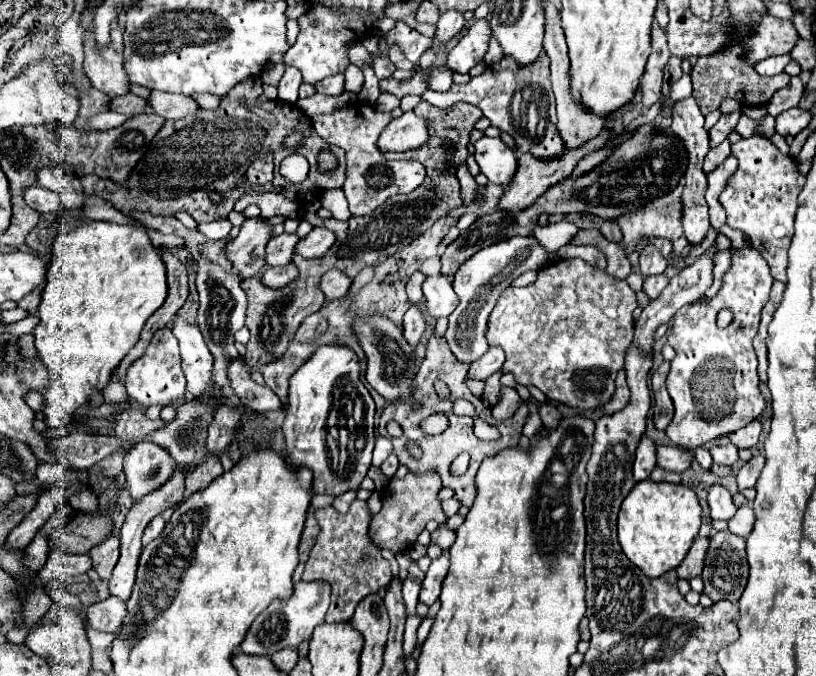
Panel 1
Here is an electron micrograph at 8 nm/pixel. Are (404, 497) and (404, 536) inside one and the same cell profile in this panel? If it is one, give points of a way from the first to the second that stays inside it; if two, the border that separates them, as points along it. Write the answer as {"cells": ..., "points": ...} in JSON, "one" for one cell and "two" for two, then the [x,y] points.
{"cells":"one","points":[[405,516]]}

